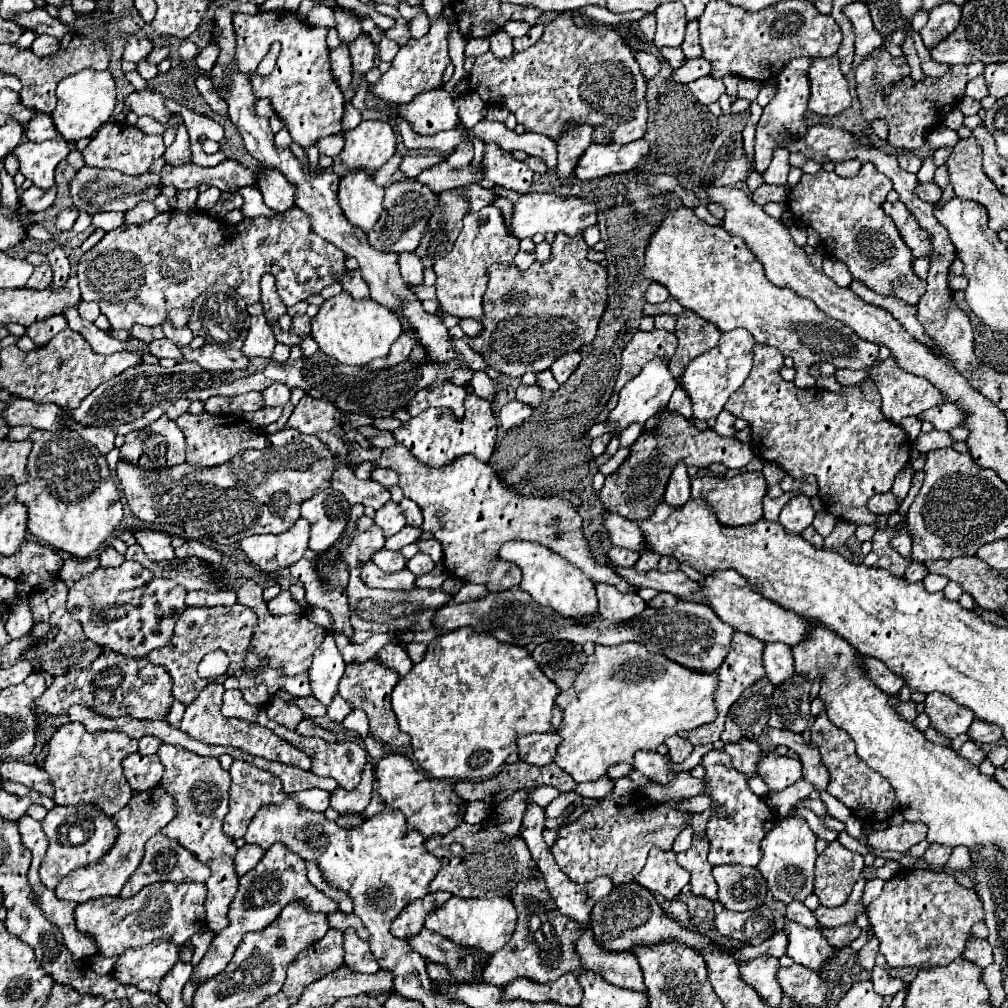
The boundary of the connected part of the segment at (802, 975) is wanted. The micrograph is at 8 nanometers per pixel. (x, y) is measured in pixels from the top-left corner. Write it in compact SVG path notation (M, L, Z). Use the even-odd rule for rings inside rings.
M794 963L792 967L778 969L778 981L782 991L794 997L794 1001L798 1001L800 1005L808 1005L808 1007L824 1005L826 985L816 971L808 971L806 967Z

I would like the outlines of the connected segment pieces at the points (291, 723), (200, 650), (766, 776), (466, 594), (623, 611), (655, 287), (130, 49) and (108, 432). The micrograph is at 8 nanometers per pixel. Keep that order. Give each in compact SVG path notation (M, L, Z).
M274 697L274 699L268 703L266 713L268 713L268 717L270 717L272 721L276 721L276 723L288 727L288 729L296 729L296 725L304 719L304 713L302 713L298 707L288 705L288 703L284 703L282 699L278 699L278 697Z
M234 603L230 607L186 607L184 613L180 615L180 621L176 621L172 643L156 651L150 651L146 659L164 667L170 673L174 681L172 683L174 699L178 699L184 705L190 705L200 693L200 689L208 685L208 679L200 679L196 673L198 663L206 653L214 649L222 649L230 659L230 667L226 675L236 675L236 677L246 675L244 655L248 651L248 643L252 641L254 627L256 627L256 613L248 607L242 607L242 603Z
M762 753L758 775L764 779L770 791L784 791L804 777L802 763L798 759L778 757L774 753Z
M464 583L462 589L458 591L458 595L456 595L454 599L458 599L458 601L472 601L472 599L478 599L478 597L482 597L482 595L488 595L486 587L482 587L482 585L472 585L472 583Z
M596 583L596 591L600 601L600 615L604 621L628 621L646 609L646 603L640 599L638 593L620 593L606 583Z
M650 283L648 291L646 291L646 301L648 301L648 303L662 303L662 301L666 301L668 295L670 295L668 289L664 289L664 287L658 285L658 283Z
M128 37L128 43L126 43L126 49L124 49L124 59L126 61L142 61L148 57L148 53L154 49L154 43L148 39L148 37L142 37L142 39L136 39L136 37Z
M66 423L66 427L78 431L86 441L96 445L102 455L106 455L106 453L110 453L114 449L114 437L116 437L116 433L112 429L106 429L106 427L98 429L98 427L82 426L77 423Z

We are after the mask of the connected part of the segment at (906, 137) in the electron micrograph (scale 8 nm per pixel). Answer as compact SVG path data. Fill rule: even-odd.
M878 47L854 67L854 81L864 119L868 123L876 119L888 121L890 145L896 149L914 151L924 145L930 129L938 127L944 117L962 101L966 83L982 75L982 71L984 63L976 61L970 65L950 67L942 77L924 77L920 81L914 81L910 77L910 65L906 61L906 55L892 57L886 49Z

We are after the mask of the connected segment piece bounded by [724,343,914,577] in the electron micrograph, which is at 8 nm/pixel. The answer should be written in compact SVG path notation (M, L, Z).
M754 345L754 367L744 387L724 405L734 417L750 423L752 451L768 463L776 463L796 481L808 475L816 477L818 495L828 513L838 521L856 525L876 525L872 551L864 557L866 567L880 567L894 577L904 577L904 571L914 561L902 557L890 541L900 533L900 527L888 527L888 517L870 513L866 503L876 493L892 489L896 475L910 461L912 441L902 427L890 423L880 411L880 395L870 381L846 387L842 395L824 389L798 389L782 379L782 353L770 345Z

